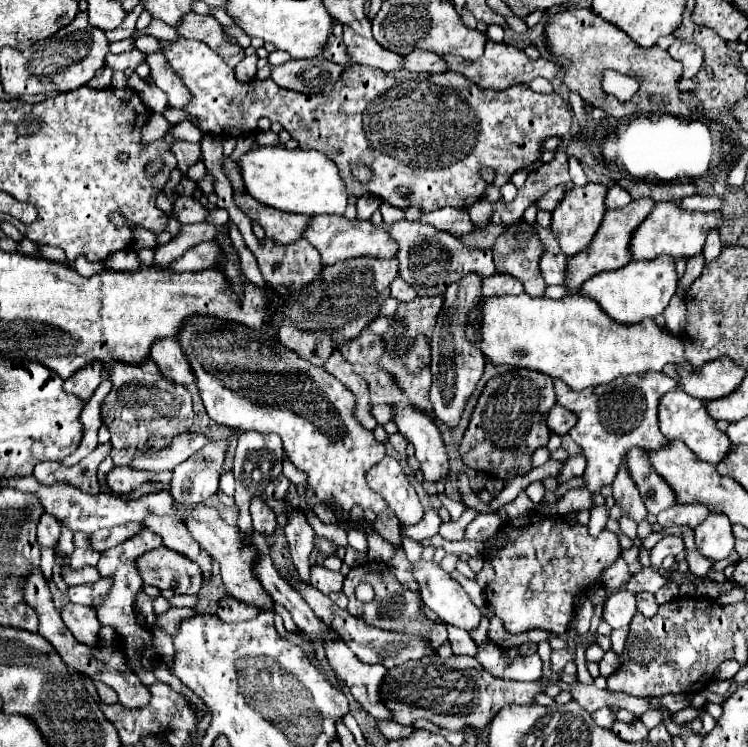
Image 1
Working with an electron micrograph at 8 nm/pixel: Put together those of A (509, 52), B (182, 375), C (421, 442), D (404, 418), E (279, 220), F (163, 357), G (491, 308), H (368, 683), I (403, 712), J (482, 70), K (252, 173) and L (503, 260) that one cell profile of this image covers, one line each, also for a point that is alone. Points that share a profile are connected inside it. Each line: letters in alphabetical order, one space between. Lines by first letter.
A J
B F
C D
E
G
H
I
K
L

